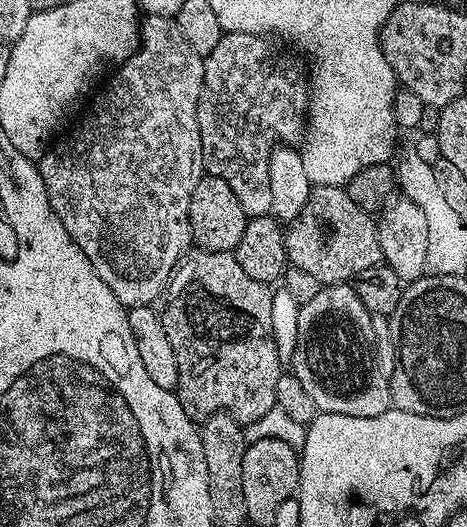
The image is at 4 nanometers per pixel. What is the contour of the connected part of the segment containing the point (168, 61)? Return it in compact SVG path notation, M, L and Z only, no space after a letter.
M148 16L143 21L140 30L140 47L136 49L129 60L125 60L113 72L116 73L113 74L112 81L105 86L104 93L93 102L88 117L65 140L57 139L55 141L40 157L38 167L42 174L42 182L46 186L50 206L54 210L54 214L58 214L62 226L66 226L66 234L70 234L70 238L82 250L82 254L86 254L86 258L90 258L90 266L94 266L98 278L102 278L102 282L106 282L106 286L110 286L110 290L114 290L120 303L128 308L133 308L143 304L151 305L161 299L177 264L180 263L192 244L192 231L188 217L190 194L194 194L194 186L198 186L200 177L205 175L202 162L202 142L198 134L198 98L204 77L204 57L194 50L190 50L190 42L186 42L186 38L182 38L182 30L175 18Z

